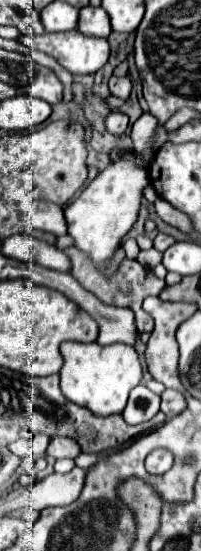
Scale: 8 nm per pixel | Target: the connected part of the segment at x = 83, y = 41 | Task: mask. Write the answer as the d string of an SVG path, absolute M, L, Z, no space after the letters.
M79 30L21 36L17 38L17 42L31 50L39 50L53 56L71 74L95 74L109 58L107 38L85 36Z

